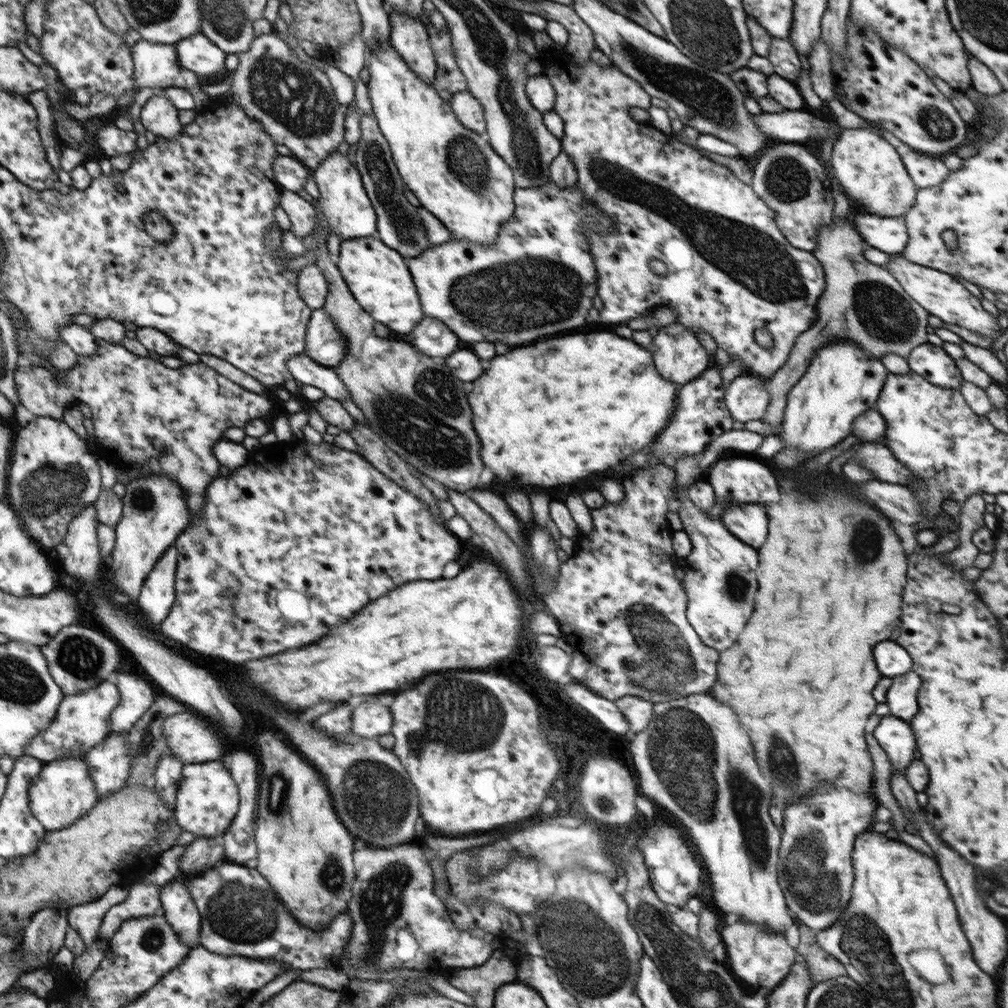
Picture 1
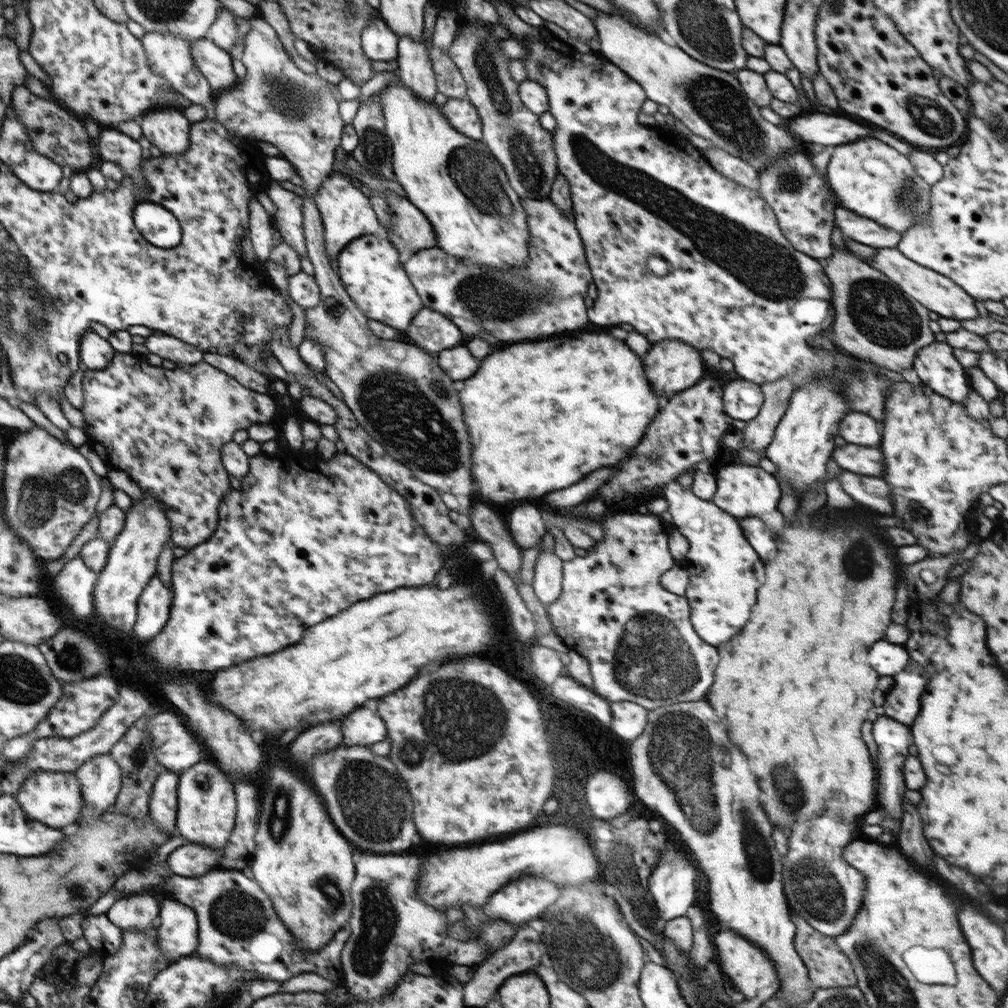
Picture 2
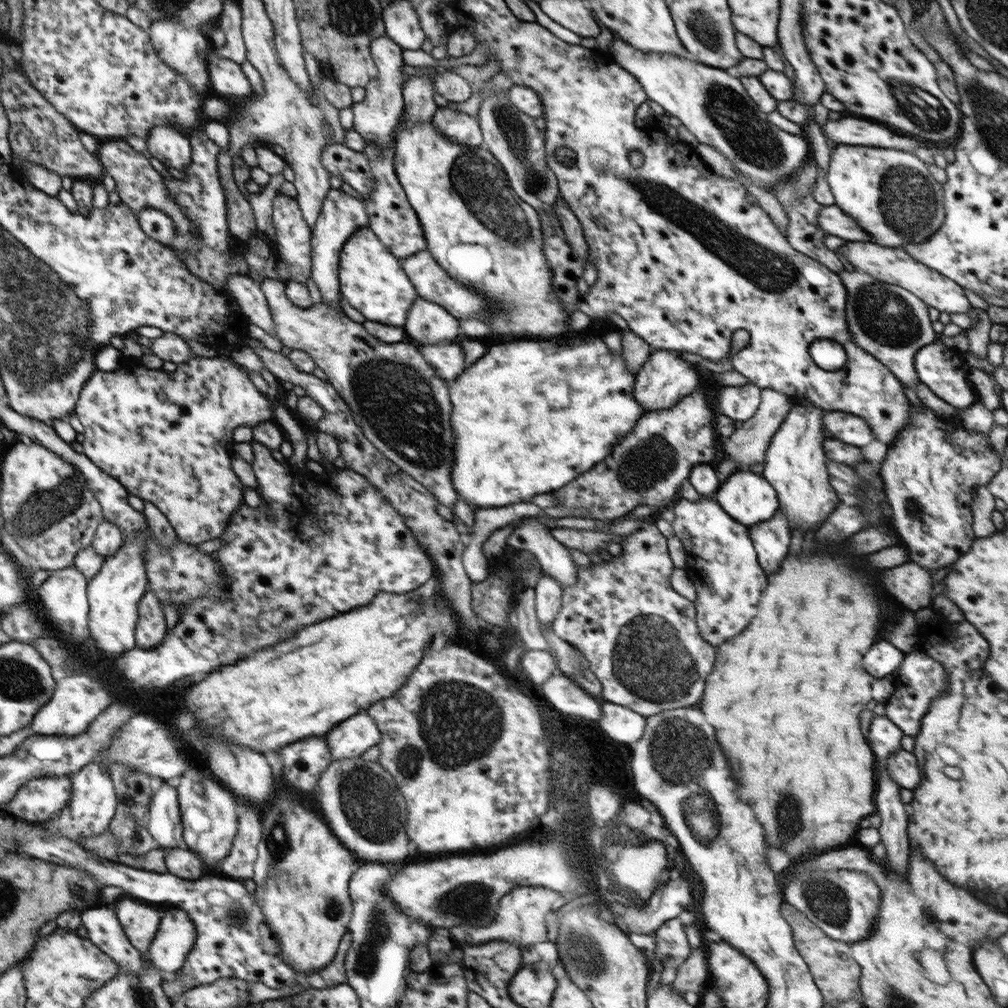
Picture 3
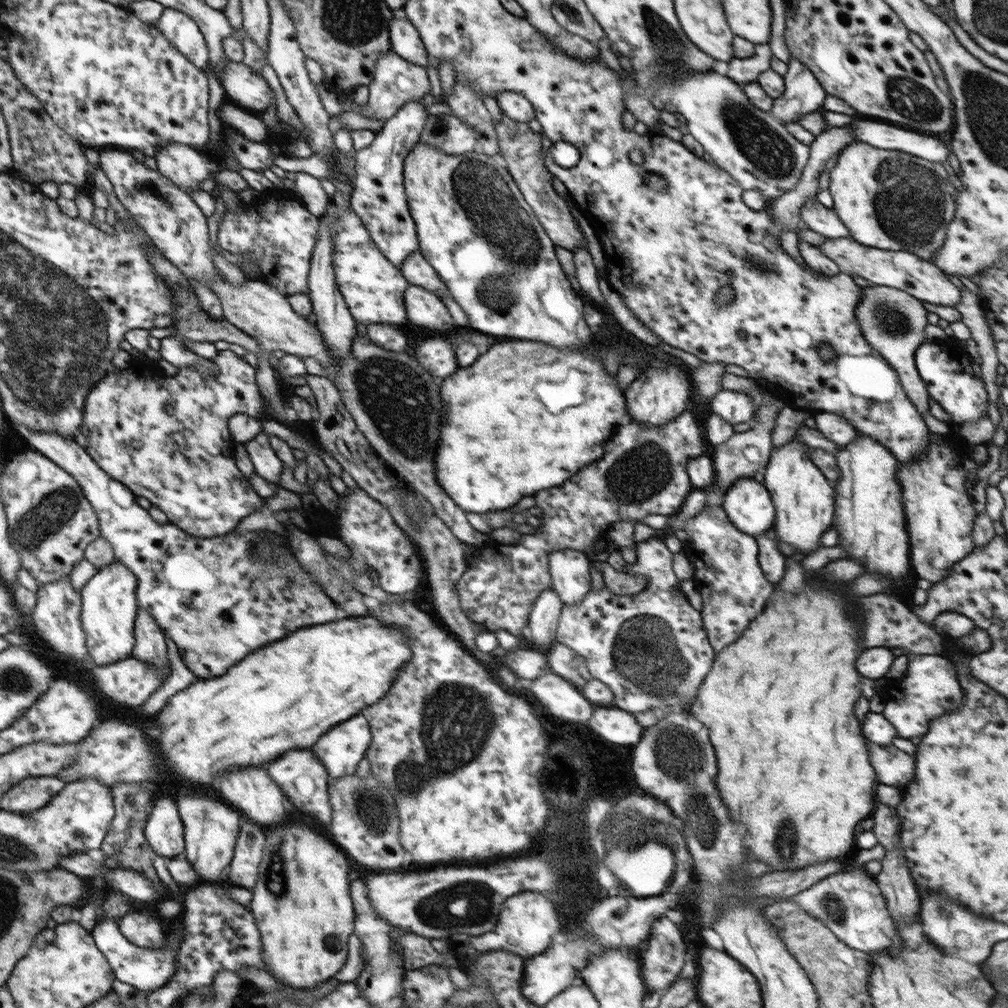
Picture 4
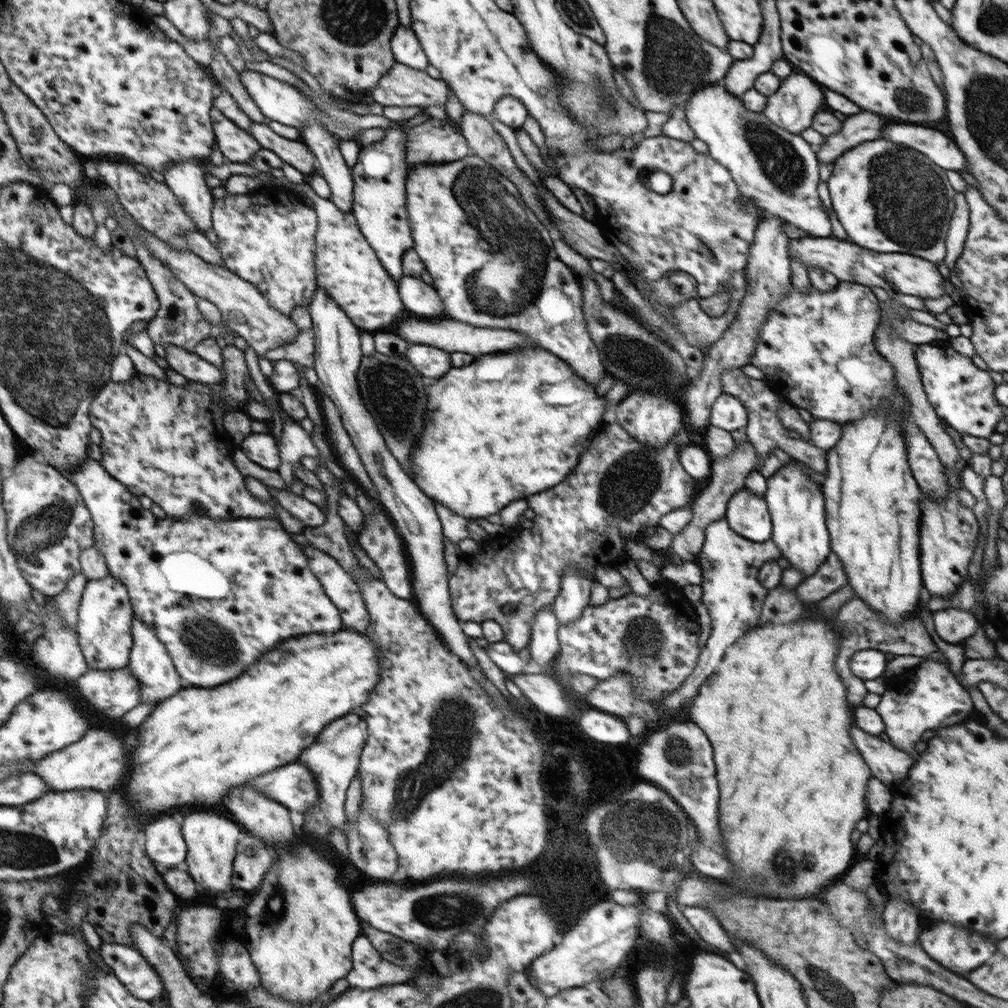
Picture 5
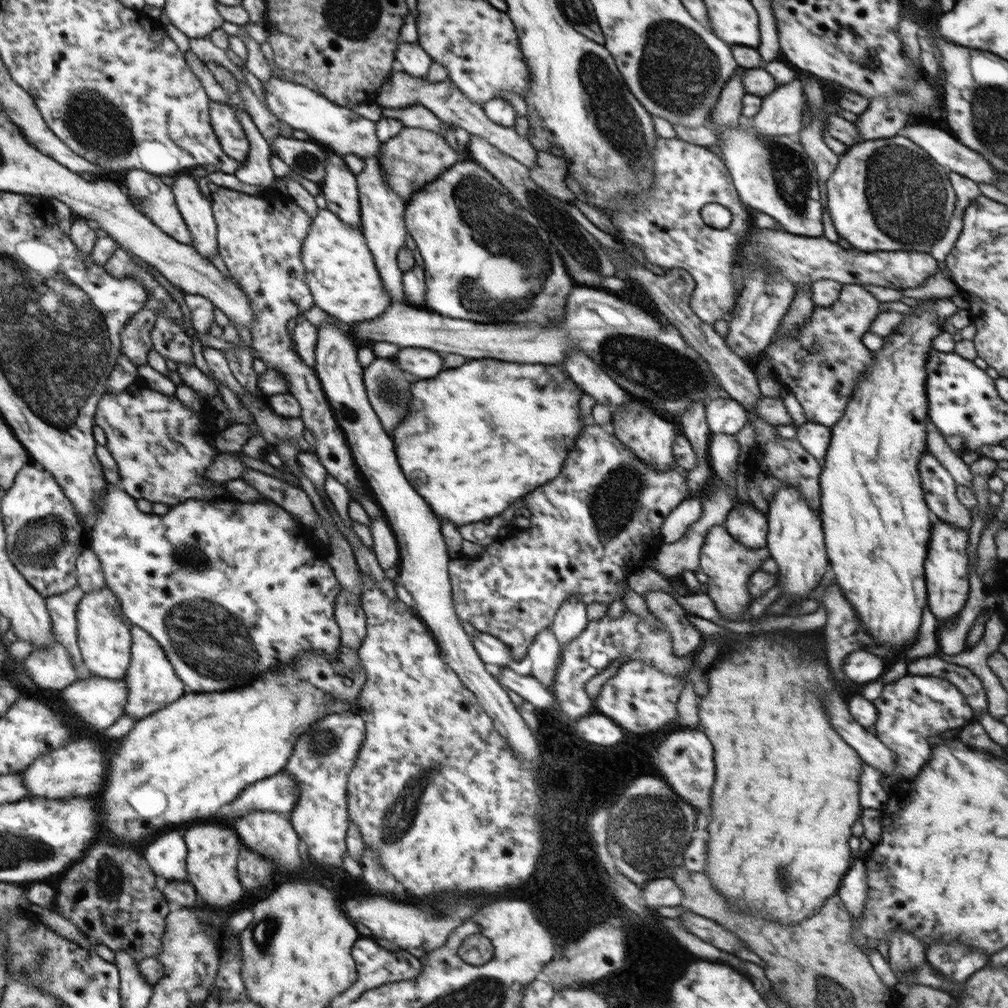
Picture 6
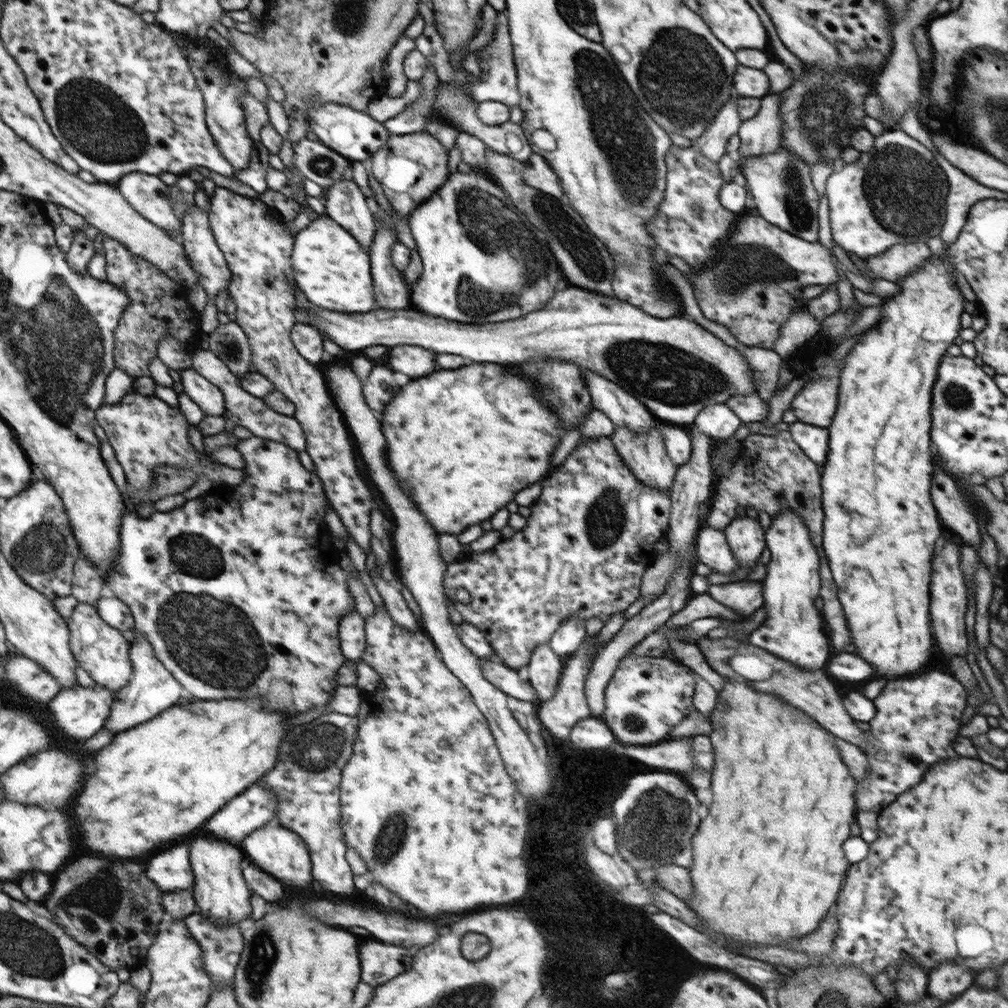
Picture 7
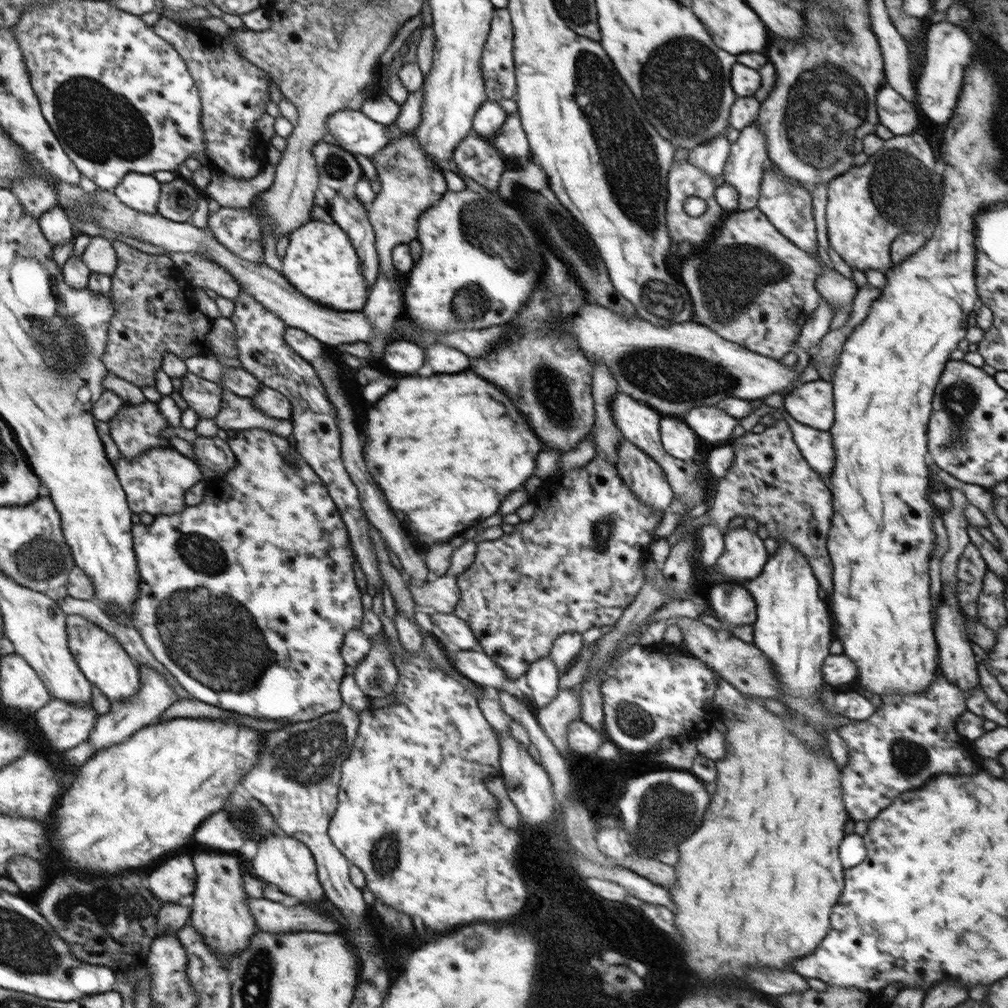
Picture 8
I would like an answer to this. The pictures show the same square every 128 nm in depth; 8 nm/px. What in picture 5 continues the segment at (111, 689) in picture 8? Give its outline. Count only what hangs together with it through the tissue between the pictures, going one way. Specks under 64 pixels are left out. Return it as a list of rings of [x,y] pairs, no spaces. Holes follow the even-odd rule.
[[[112,574],[86,583],[75,630],[80,649],[90,669],[116,670],[128,666],[128,654],[132,648],[130,624],[134,620],[134,608],[126,585]]]

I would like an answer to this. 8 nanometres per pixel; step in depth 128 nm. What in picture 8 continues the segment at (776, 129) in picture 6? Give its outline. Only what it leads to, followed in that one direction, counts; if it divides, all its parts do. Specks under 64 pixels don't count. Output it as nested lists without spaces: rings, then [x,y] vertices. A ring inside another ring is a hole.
[[[754,122],[742,129],[736,142],[731,144],[728,160],[723,168],[724,182],[732,185],[738,191],[737,211],[746,211],[757,206],[764,166],[767,162],[768,141],[766,141],[766,135],[759,130],[758,123]]]

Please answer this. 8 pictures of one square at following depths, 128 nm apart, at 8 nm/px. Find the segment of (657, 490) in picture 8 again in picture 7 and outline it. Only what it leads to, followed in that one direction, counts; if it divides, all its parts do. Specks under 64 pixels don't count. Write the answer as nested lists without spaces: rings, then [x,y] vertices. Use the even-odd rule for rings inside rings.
[[[656,420],[656,424],[641,434],[635,434],[630,428],[623,428],[623,426],[620,425],[619,428],[615,428],[610,438],[614,443],[618,455],[623,459],[628,469],[630,469],[641,482],[657,490],[668,490],[671,489],[673,485],[678,466],[667,454],[663,432],[661,432],[661,430],[662,423],[659,420]]]

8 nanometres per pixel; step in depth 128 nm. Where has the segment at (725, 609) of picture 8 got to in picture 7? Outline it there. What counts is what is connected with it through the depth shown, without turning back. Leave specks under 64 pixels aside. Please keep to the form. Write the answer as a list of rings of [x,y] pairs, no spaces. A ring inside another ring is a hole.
[[[745,579],[720,585],[709,585],[707,593],[714,600],[748,618],[764,604],[762,581]]]

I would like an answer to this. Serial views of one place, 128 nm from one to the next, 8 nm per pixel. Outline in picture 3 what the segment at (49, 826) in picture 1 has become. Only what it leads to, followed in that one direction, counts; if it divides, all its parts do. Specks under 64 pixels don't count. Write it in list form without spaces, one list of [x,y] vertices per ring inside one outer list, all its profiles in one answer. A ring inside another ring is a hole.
[[[69,775],[38,777],[25,782],[8,805],[25,821],[48,822],[67,807],[73,794]]]

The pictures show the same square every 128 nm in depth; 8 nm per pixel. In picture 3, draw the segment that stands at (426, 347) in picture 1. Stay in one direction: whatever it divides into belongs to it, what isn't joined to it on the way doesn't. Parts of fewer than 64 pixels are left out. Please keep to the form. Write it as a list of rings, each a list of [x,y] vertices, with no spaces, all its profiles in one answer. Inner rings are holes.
[[[418,298],[408,312],[404,330],[420,344],[448,344],[456,340],[460,324],[455,316],[439,304]]]

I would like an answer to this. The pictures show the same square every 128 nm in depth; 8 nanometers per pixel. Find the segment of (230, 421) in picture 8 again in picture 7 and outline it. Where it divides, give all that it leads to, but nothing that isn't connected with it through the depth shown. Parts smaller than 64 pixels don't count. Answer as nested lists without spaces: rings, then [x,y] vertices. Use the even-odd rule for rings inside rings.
[[[198,352],[195,364],[194,369],[222,391],[225,408],[223,416],[225,419],[230,418],[236,425],[243,426],[251,431],[253,436],[285,444],[296,452],[307,450],[306,435],[296,417],[286,416],[272,410],[263,399],[242,388],[238,377],[214,353]]]

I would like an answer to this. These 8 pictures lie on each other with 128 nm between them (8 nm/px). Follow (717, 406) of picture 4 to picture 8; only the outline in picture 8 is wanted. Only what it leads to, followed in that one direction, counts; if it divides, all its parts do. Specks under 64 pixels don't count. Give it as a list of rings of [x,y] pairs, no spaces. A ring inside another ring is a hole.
[[[698,406],[689,410],[684,422],[698,436],[700,441],[714,446],[728,443],[738,420],[726,411],[712,406]]]

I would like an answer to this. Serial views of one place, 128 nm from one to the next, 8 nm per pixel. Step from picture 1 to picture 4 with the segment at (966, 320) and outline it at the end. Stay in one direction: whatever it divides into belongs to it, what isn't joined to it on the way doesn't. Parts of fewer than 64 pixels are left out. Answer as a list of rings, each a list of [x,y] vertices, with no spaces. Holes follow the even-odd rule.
[[[851,237],[827,238],[818,247],[840,267],[841,272],[850,276],[856,274],[874,285],[898,288],[922,302],[936,306],[955,307],[960,302],[960,289],[946,277],[946,273],[930,260],[924,260],[914,253],[864,246]]]

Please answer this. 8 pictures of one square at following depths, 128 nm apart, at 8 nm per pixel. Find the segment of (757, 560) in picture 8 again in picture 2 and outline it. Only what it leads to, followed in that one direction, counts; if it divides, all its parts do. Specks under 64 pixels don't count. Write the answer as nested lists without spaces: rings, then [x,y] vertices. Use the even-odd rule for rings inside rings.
[[[722,464],[710,468],[716,478],[717,490],[711,499],[718,508],[728,514],[742,519],[748,516],[758,517],[768,510],[774,510],[781,500],[781,489],[779,480],[774,474],[764,471],[759,466],[748,466],[748,464]]]

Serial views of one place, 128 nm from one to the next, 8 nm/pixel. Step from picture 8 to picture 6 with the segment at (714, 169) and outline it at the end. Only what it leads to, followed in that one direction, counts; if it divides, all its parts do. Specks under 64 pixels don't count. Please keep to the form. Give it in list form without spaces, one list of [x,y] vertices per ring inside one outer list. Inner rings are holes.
[[[739,67],[735,74],[728,80],[728,84],[722,88],[720,100],[712,111],[712,121],[718,127],[732,127],[738,125],[738,118],[742,116],[744,95],[747,93],[744,88],[743,77],[746,67]]]

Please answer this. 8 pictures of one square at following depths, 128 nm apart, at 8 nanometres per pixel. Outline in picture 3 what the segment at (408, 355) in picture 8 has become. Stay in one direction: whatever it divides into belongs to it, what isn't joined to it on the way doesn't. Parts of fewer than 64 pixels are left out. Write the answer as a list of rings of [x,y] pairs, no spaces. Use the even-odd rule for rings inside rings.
[[[424,346],[424,358],[442,378],[458,378],[466,370],[464,352],[460,346]]]

